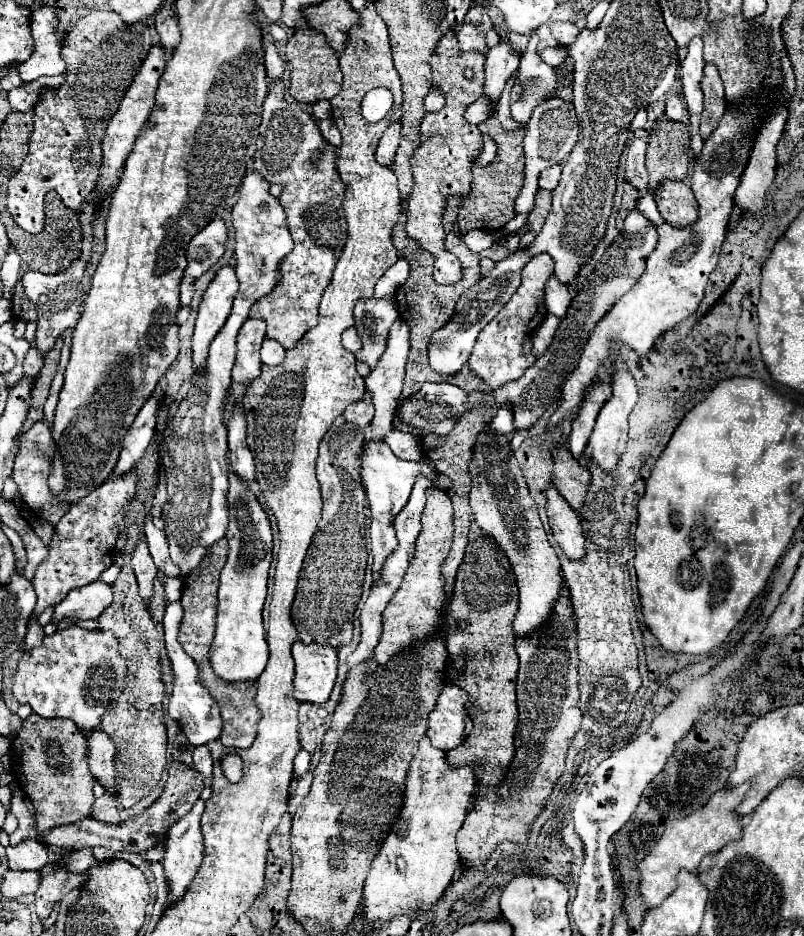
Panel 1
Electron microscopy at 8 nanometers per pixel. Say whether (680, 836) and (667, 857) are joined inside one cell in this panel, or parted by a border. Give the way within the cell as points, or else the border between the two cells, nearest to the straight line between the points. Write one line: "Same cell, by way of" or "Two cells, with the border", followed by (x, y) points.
Same cell, by way of (678, 848)

